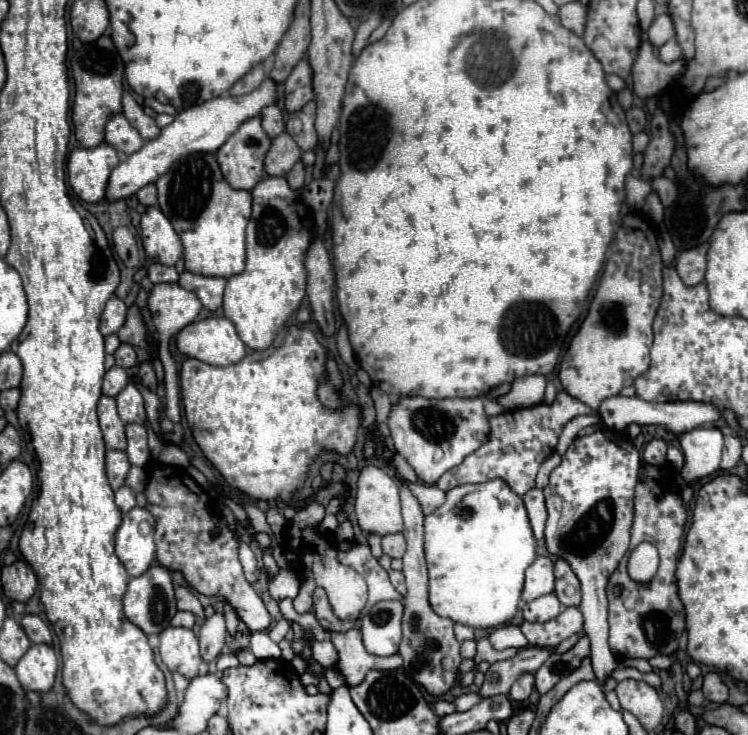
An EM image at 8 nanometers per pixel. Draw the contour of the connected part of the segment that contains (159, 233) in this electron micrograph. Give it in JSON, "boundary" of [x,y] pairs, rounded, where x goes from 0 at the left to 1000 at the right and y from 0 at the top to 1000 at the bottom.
{"boundary":[[[209,279],[198,282],[190,293],[187,312],[193,341],[203,355],[211,355],[217,361],[233,361],[243,350],[243,328],[230,303]]]}

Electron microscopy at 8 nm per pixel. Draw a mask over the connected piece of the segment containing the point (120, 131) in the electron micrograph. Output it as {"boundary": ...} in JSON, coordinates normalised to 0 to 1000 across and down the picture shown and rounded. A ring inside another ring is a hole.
{"boundary":[[[163,154],[152,156],[142,167],[142,195],[152,197],[152,203],[158,203],[168,211],[182,208],[193,197],[187,181],[168,165],[168,159]]]}

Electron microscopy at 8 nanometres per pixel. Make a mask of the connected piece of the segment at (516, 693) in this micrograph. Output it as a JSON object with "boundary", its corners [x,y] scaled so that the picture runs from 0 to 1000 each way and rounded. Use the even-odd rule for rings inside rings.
{"boundary":[[[698,916],[693,927],[682,937],[682,951],[684,954],[703,954],[714,937],[714,918],[711,916]]]}

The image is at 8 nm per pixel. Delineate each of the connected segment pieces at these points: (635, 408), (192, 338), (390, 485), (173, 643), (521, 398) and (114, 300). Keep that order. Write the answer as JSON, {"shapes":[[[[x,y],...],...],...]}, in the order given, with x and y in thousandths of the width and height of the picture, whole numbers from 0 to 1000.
{"shapes":[[[[824,537],[810,543],[802,556],[799,565],[805,567],[805,576],[816,584],[832,586],[840,578],[850,576],[850,578],[888,578],[893,586],[898,589],[914,589],[922,584],[930,584],[936,578],[944,576],[955,576],[960,570],[965,570],[965,559],[952,551],[952,548],[933,548],[933,546],[901,546],[901,548],[866,548],[858,546],[856,540],[834,540],[834,537]]],[[[283,429],[249,442],[249,448],[235,456],[235,472],[251,486],[297,499],[318,494],[329,483],[329,472],[313,442],[297,429]]],[[[489,633],[479,649],[479,668],[476,668],[476,703],[481,720],[503,728],[519,728],[537,722],[537,701],[535,701],[535,676],[532,676],[532,657],[508,635]]],[[[230,850],[222,853],[214,861],[214,894],[227,913],[238,913],[251,924],[262,921],[270,899],[259,859]]],[[[693,513],[684,521],[684,529],[660,546],[668,548],[674,556],[693,556],[703,551],[719,551],[725,548],[727,537],[727,513]]],[[[147,404],[139,426],[136,426],[136,437],[134,437],[134,453],[136,456],[150,456],[163,445],[163,437],[168,434],[168,415],[163,407],[158,404]]]]}

